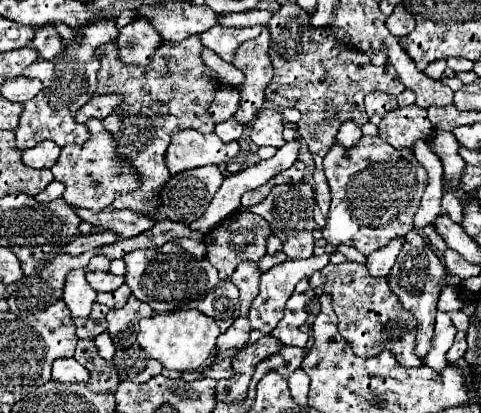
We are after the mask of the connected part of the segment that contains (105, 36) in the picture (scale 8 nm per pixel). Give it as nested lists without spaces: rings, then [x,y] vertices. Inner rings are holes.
[[[114,16],[96,20],[84,28],[78,30],[80,42],[72,42],[64,48],[64,54],[56,58],[56,62],[44,62],[38,60],[28,70],[24,70],[26,78],[38,78],[42,82],[42,90],[36,98],[28,100],[24,104],[24,114],[20,116],[20,126],[16,130],[16,146],[20,150],[32,148],[42,140],[54,140],[58,146],[66,146],[70,142],[84,144],[90,138],[90,132],[85,124],[74,120],[74,114],[84,102],[88,102],[96,90],[96,70],[100,64],[96,62],[94,50],[96,46],[102,46],[106,42],[112,42],[118,38],[118,28],[114,26]]]

